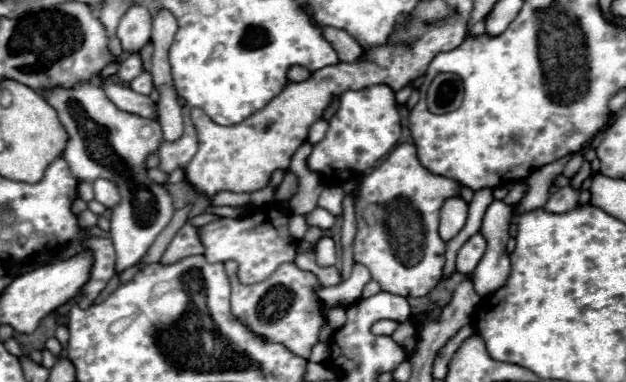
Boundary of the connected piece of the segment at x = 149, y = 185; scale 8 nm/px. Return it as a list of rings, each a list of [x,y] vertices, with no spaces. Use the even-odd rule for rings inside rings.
[[[78,81],[78,85],[70,89],[56,85],[54,89],[46,89],[42,97],[56,109],[60,123],[68,133],[64,159],[74,177],[88,183],[108,179],[114,181],[120,191],[120,203],[110,211],[110,239],[116,249],[116,274],[95,300],[95,303],[101,303],[118,287],[120,273],[136,265],[146,255],[148,247],[174,215],[172,195],[166,185],[144,177],[144,157],[158,151],[163,142],[162,129],[156,119],[144,119],[118,109],[104,95],[102,87],[92,81]]]

